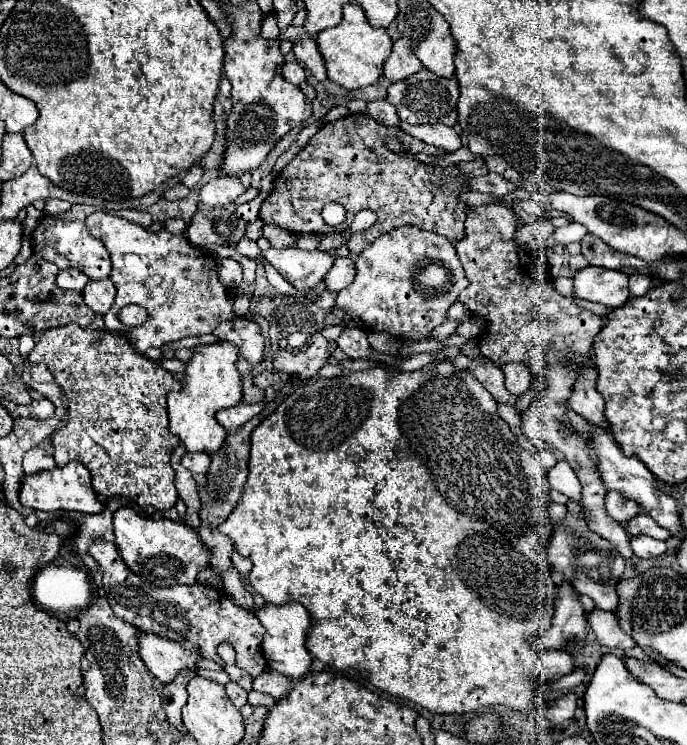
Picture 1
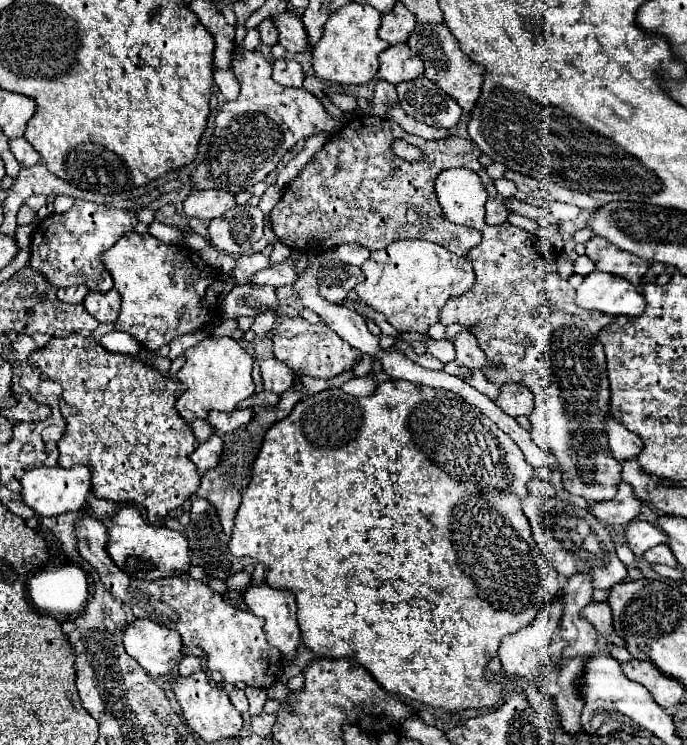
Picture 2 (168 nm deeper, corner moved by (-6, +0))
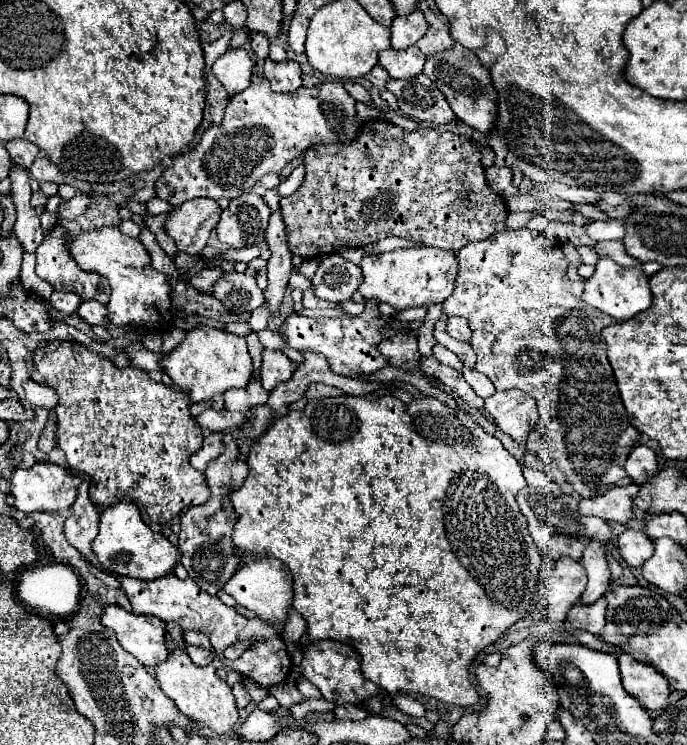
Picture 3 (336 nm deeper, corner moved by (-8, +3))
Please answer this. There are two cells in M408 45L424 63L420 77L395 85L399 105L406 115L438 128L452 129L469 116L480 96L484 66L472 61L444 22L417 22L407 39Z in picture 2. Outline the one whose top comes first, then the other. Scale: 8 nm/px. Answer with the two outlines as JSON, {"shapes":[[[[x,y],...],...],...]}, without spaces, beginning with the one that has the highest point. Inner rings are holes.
{"shapes":[[[[417,22],[413,31],[410,32],[407,42],[412,52],[423,61],[424,76],[436,83],[450,97],[453,97],[462,107],[463,116],[468,117],[476,100],[478,100],[478,96],[480,96],[485,72],[484,66],[472,61],[462,52],[459,41],[456,40],[444,22]]],[[[424,74],[395,87],[400,107],[416,121],[432,127],[452,129],[465,119],[458,102]]]]}

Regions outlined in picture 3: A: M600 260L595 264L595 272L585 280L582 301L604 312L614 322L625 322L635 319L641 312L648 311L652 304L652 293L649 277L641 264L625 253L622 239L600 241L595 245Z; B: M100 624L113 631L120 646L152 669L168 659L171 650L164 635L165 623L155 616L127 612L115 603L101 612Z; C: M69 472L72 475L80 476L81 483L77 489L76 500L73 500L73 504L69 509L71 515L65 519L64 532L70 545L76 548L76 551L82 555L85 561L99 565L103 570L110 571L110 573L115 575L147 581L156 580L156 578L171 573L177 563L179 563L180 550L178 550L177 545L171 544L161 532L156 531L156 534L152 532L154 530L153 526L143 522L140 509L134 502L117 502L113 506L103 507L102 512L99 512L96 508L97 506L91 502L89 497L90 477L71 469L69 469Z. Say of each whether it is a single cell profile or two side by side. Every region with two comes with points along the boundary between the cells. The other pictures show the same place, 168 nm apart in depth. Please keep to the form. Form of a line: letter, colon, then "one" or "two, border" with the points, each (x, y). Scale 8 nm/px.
A: two, border (600, 258), (607, 256), (620, 264), (628, 266), (640, 264)
B: one
C: two, border (99, 512), (98, 530), (90, 544), (99, 564)

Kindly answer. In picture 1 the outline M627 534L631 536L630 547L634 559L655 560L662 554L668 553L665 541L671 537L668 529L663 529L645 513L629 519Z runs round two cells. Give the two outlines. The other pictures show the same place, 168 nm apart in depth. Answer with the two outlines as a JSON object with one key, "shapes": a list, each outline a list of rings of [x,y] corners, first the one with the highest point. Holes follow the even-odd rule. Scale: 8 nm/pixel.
{"shapes":[[[[645,513],[635,515],[634,518],[629,519],[627,534],[631,537],[638,537],[640,535],[646,535],[647,537],[653,537],[659,541],[666,541],[671,537],[668,529],[663,529],[652,519],[652,516]]],[[[646,535],[631,537],[630,541],[630,547],[636,560],[655,560],[660,555],[668,553],[666,546],[665,541],[659,541]]]]}

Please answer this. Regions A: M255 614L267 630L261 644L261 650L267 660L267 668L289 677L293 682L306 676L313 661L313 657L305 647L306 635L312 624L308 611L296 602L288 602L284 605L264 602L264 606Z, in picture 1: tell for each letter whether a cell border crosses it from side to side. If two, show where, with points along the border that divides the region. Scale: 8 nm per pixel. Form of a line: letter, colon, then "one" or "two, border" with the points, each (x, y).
A: one

